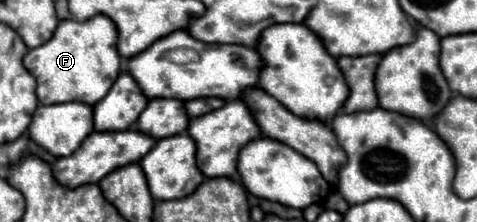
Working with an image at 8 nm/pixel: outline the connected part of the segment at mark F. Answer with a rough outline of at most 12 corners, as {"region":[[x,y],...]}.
{"region":[[108,16],[62,20],[24,58],[40,104],[94,106],[120,74]]}

